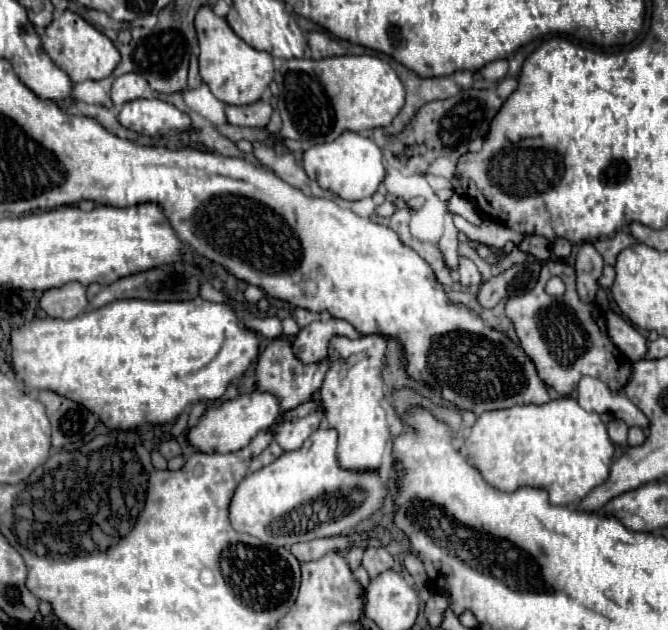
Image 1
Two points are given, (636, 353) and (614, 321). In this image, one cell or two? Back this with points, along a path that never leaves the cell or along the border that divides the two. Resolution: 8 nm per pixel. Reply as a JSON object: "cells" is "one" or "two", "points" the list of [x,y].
{"cells":"one","points":[[639,346]]}

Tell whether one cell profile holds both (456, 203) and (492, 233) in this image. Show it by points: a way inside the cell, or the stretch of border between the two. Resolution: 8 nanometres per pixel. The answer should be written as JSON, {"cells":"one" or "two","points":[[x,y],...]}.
{"cells":"two","points":[[452,216],[460,215],[476,226],[480,226],[484,220]]}

